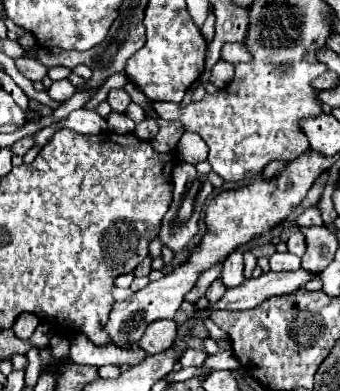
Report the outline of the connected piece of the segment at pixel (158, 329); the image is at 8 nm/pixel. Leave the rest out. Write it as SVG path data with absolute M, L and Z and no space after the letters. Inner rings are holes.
M162 319L162 321L154 321L148 325L148 329L144 331L142 339L138 341L138 347L144 349L146 353L154 355L154 353L162 353L166 351L166 347L172 345L176 335L176 323L172 319Z

